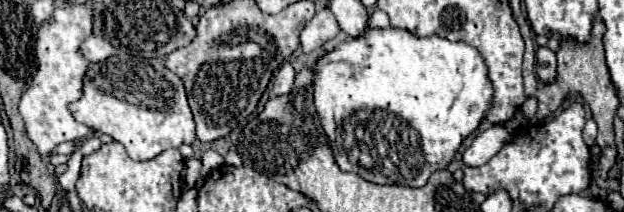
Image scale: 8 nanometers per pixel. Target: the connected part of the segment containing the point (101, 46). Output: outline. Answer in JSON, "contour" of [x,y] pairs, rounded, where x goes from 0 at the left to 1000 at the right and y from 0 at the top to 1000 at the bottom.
{"contour":[[[146,165],[146,175],[139,175],[139,184],[133,193],[133,212],[127,222],[127,250],[130,250],[139,288],[152,297],[152,288],[168,288],[171,269],[184,259],[184,222],[181,222],[175,193],[168,193],[165,175]]]}

